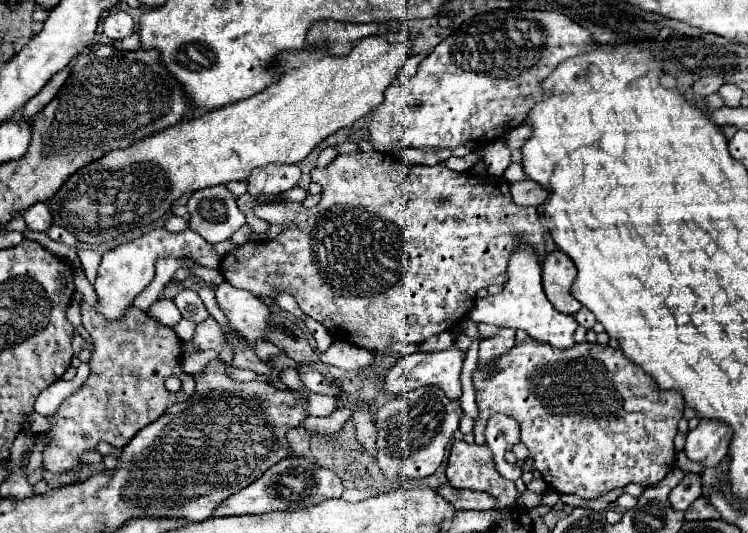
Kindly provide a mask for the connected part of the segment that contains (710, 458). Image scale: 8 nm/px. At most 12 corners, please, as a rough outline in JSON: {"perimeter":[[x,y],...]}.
{"perimeter":[[700,421],[684,453],[704,469],[728,455],[728,425]]}

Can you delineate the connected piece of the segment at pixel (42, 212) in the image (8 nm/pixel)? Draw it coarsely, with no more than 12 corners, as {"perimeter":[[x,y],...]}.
{"perimeter":[[34,203],[20,215],[30,231],[46,231],[52,215],[44,203]]}

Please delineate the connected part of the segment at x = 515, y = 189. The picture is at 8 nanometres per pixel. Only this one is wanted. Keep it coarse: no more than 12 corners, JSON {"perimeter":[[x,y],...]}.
{"perimeter":[[532,179],[512,183],[518,205],[540,207],[548,191]]}

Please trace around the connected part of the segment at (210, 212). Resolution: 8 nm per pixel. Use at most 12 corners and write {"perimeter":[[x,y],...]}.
{"perimeter":[[226,185],[192,193],[190,229],[208,243],[246,223]]}

